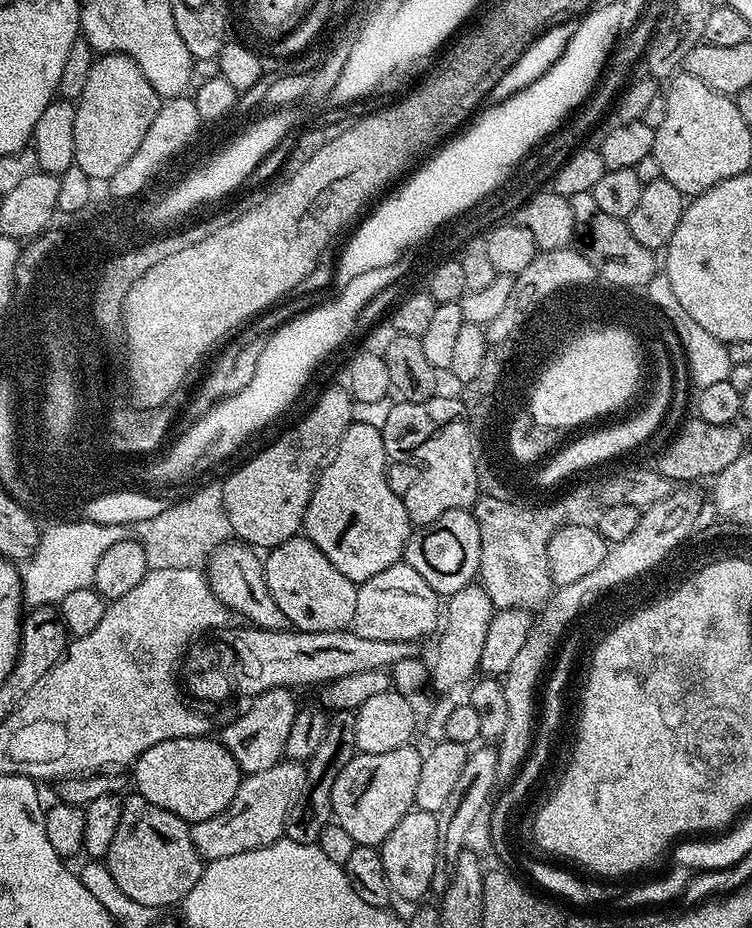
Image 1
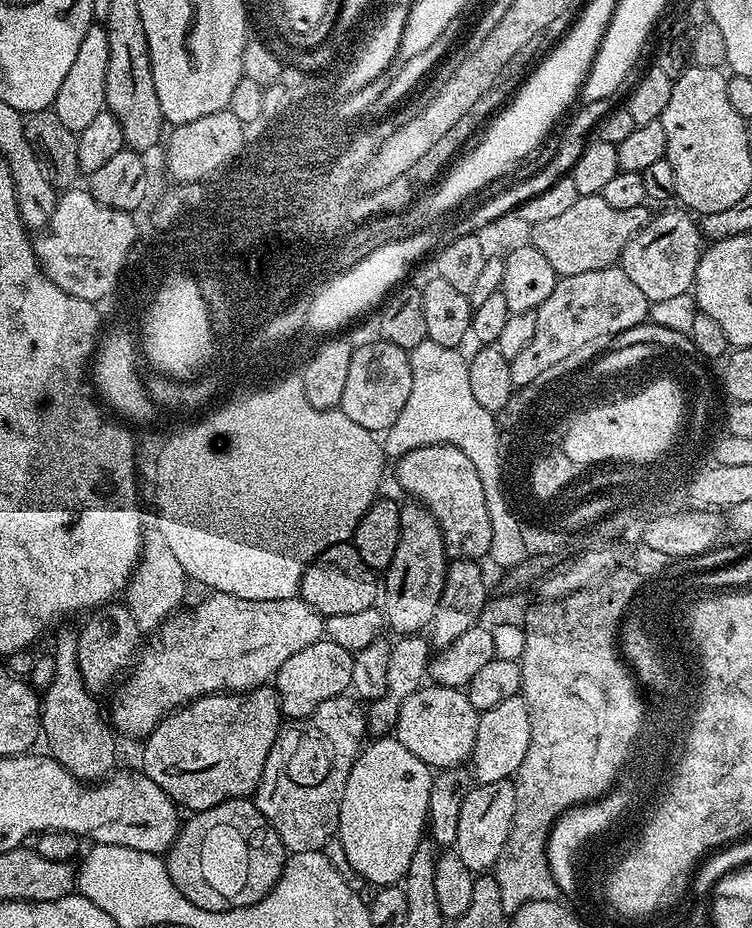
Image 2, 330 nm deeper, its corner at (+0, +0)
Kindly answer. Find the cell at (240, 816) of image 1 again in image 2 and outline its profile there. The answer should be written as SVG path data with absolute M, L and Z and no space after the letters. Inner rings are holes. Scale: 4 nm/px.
M348 694L322 702L322 706L318 706L314 714L288 726L292 728L285 727L277 736L276 744L266 758L262 778L254 793L254 803L289 853L321 851L328 845L328 841L337 835L342 790L346 786L348 771L352 769L352 764L360 755L366 740L366 712L355 702L357 703Z

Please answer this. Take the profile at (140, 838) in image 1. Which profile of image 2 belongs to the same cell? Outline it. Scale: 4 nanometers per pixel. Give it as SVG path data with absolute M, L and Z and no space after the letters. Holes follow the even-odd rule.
M248 798L227 800L210 810L191 813L181 823L180 832L166 853L168 876L178 891L190 898L194 906L215 912L245 908L266 898L266 894L270 894L272 887L280 881L285 859L286 849L278 834Z

